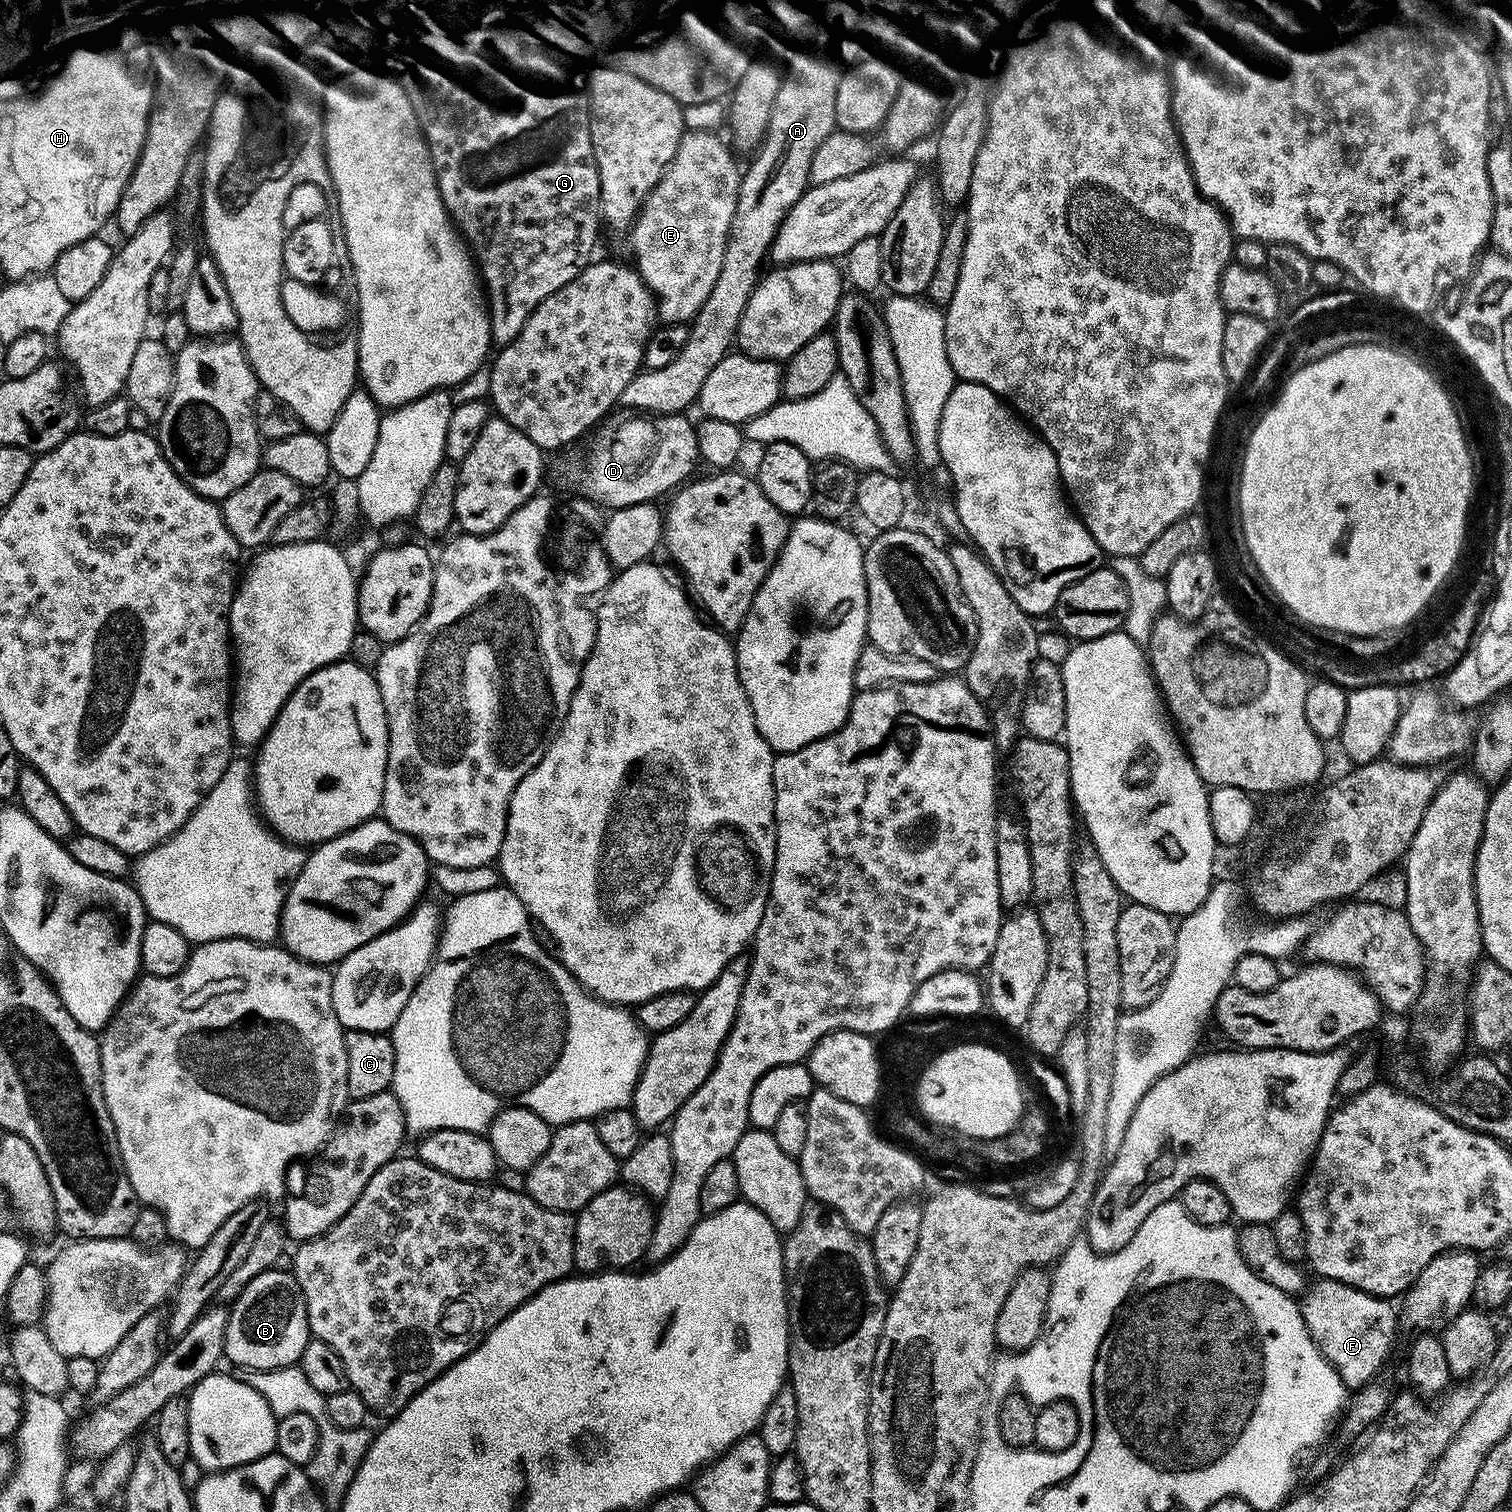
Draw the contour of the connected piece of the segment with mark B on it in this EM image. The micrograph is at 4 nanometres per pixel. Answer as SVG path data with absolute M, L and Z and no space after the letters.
M269 1270L258 1274L230 1304L224 1354L229 1361L232 1359L234 1363L241 1364L241 1369L269 1372L275 1368L291 1368L299 1365L302 1350L306 1350L308 1345L310 1333L304 1296L300 1293L296 1277L291 1271L278 1271Z

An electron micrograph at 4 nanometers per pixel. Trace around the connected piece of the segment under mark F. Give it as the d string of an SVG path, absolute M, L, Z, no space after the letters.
M1320 1278L1315 1282L1299 1301L1302 1318L1318 1350L1332 1363L1345 1389L1359 1390L1379 1377L1376 1375L1380 1367L1387 1362L1396 1344L1397 1309L1391 1299L1372 1296L1337 1280Z

